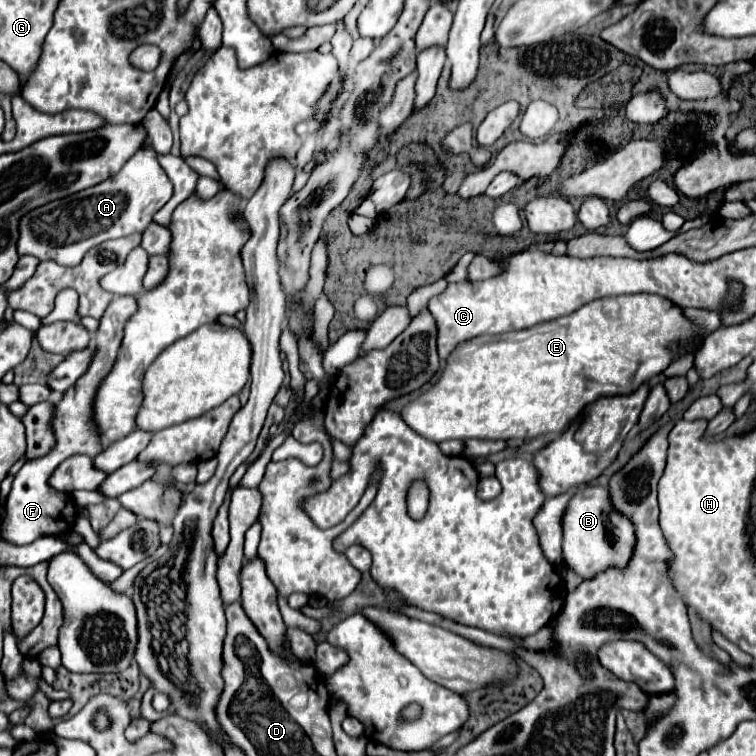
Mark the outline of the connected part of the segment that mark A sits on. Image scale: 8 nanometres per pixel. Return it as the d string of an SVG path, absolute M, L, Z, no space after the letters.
M152 147L134 153L126 165L110 179L78 191L70 197L50 201L22 217L18 253L34 255L38 261L56 261L60 265L78 265L84 253L108 239L142 233L152 215L172 197L172 183L156 161Z

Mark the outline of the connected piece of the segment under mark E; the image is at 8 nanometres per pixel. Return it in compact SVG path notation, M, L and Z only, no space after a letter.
M636 293L636 295L620 295L620 297L602 297L596 299L592 303L586 303L586 307L580 307L578 311L566 315L566 317L555 319L555 321L548 321L534 325L529 328L518 330L515 332L505 333L502 335L481 335L472 338L464 343L459 344L451 353L450 359L446 359L446 367L442 369L432 385L423 386L416 390L416 397L412 397L406 407L402 407L400 415L406 421L406 425L416 431L418 435L422 435L424 439L430 439L434 443L442 443L446 439L532 439L536 435L542 433L562 433L580 413L582 409L596 401L602 395L626 395L636 391L644 381L652 379L654 375L660 375L668 363L672 361L672 355L668 351L670 343L678 343L682 339L690 339L690 337L698 337L704 335L698 327L694 327L682 313L682 309L672 303L666 297L658 297L658 295L650 295L650 293Z

